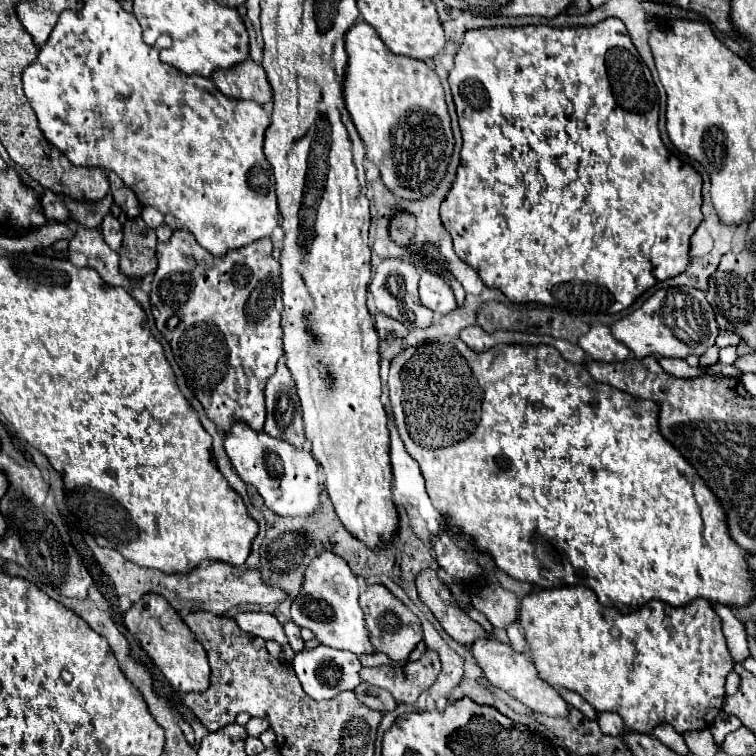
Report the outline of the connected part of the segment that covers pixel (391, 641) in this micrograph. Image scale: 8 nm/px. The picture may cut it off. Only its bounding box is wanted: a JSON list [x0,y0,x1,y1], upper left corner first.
[360,585,422,661]

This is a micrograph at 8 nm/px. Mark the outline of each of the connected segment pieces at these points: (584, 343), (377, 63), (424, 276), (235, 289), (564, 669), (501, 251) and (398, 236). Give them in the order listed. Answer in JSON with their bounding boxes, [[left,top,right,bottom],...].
[[578,323,630,363],[344,21,454,201],[420,271,456,315],[150,229,282,433],[520,585,734,733],[440,19,702,317],[390,213,414,245]]

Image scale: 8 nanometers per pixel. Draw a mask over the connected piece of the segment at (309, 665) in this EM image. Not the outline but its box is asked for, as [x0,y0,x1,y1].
[290,645,362,701]

